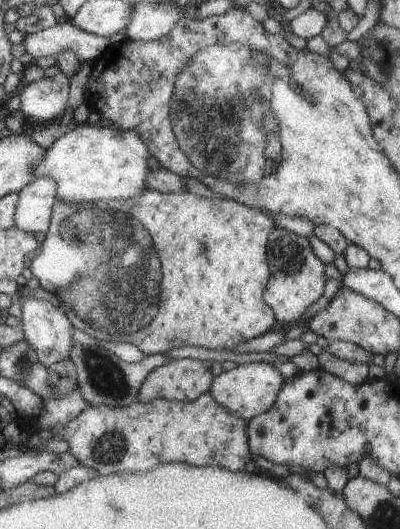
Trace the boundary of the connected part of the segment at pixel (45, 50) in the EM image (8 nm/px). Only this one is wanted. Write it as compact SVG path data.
M66 19L51 28L27 34L21 44L25 44L26 52L33 60L48 56L58 57L59 52L71 48L78 57L79 67L85 62L95 63L111 46L110 38L83 32Z

